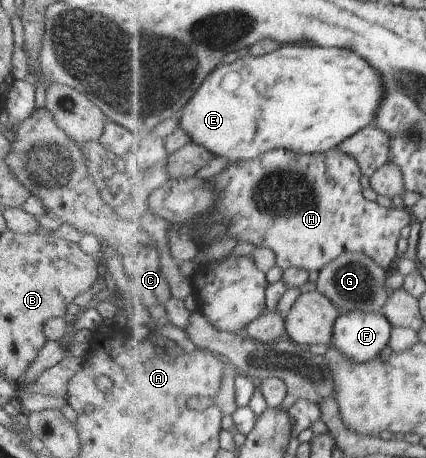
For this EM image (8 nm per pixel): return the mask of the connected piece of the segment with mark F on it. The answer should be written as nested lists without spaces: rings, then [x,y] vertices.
[[[342,311],[330,346],[355,362],[369,363],[387,348],[392,328],[391,321],[382,312]]]

